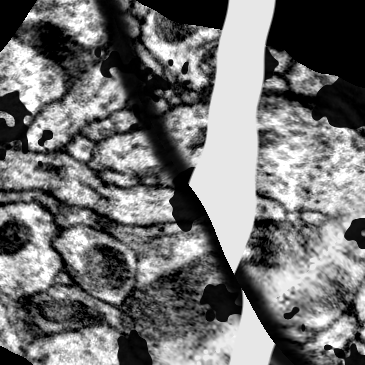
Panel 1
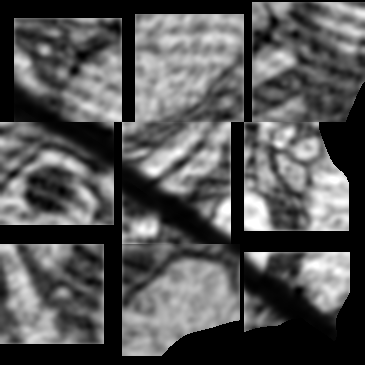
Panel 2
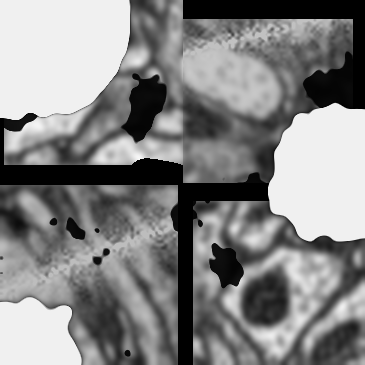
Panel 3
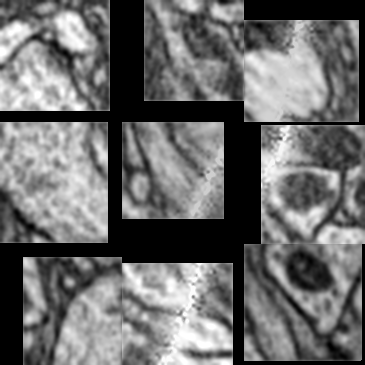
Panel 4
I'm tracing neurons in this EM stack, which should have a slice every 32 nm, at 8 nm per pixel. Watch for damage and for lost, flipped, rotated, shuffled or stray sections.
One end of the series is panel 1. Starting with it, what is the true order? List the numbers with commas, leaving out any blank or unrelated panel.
1, 4, 2, 3

